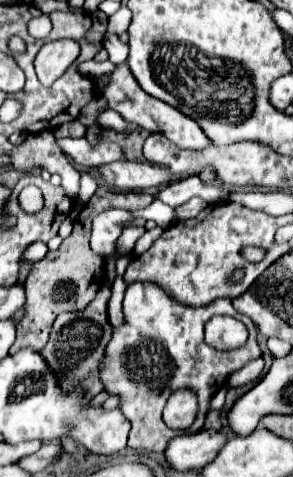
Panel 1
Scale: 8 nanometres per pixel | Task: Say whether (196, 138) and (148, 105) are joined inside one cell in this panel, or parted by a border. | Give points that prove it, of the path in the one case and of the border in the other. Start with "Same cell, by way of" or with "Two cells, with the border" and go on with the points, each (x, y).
Same cell, by way of (194, 130)

